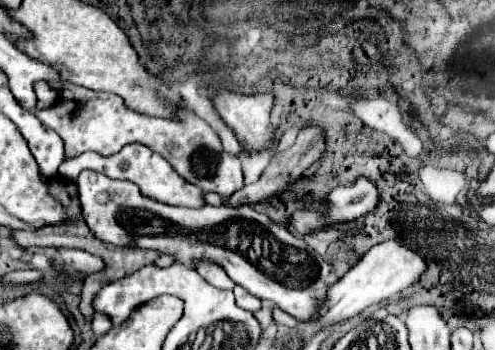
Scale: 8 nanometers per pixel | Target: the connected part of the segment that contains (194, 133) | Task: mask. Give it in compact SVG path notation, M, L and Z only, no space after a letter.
M50 82L48 86L56 92L56 102L54 106L36 110L34 114L38 114L42 126L50 126L50 130L56 130L60 134L66 146L66 160L76 158L84 152L110 156L118 154L118 150L122 150L126 144L138 142L162 154L184 180L204 192L216 192L226 198L244 186L240 158L228 154L222 148L218 134L196 114L178 110L176 120L150 118L128 110L122 104L122 98L114 94L98 94L70 82Z

